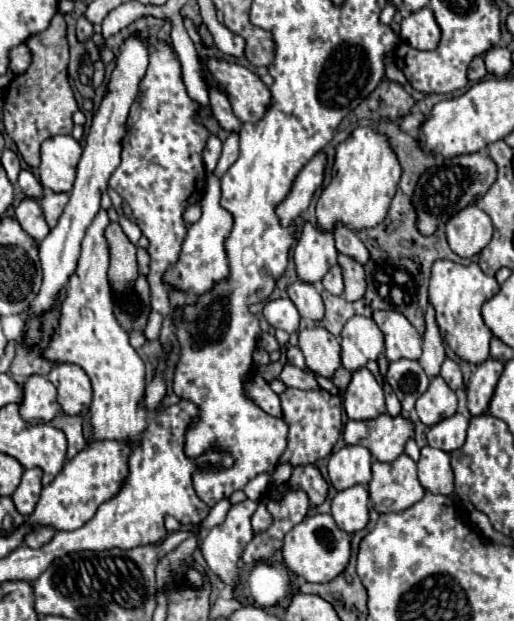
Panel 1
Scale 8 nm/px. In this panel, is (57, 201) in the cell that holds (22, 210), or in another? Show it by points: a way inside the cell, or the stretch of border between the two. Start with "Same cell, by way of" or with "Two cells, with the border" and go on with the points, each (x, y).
Two cells, with the border (38, 200), (39, 207), (41, 207), (42, 209), (45, 221), (47, 222), (47, 225), (49, 226), (50, 230)

